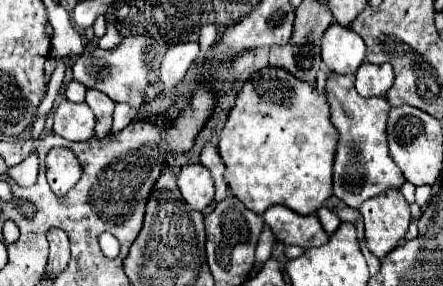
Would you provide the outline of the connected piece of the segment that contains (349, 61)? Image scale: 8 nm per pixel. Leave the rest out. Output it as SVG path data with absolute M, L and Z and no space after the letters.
M332 24L322 36L322 62L330 72L354 74L364 62L366 44L356 32Z

